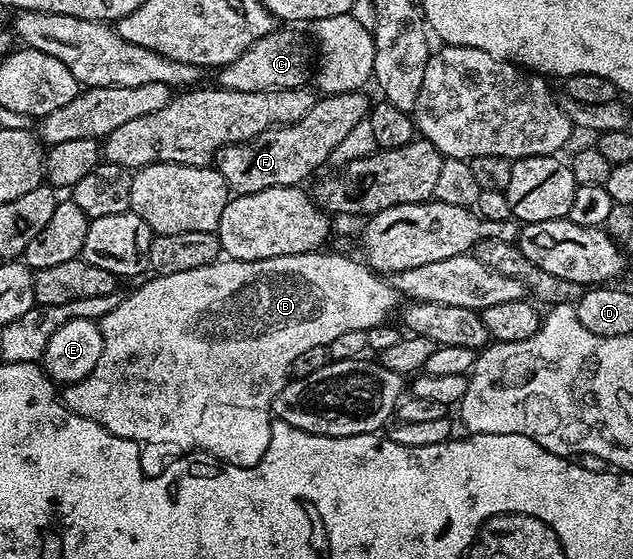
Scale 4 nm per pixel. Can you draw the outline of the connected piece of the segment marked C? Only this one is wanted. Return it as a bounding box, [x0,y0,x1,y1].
[217,28,315,92]

